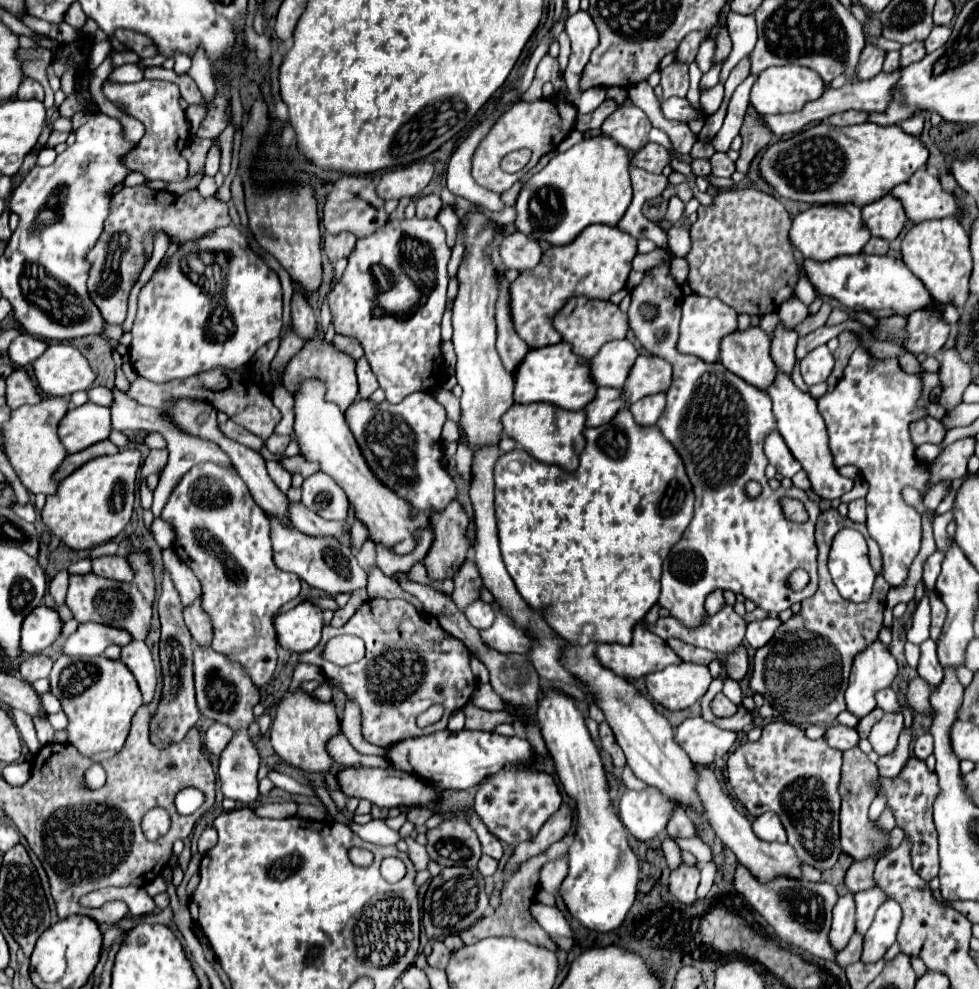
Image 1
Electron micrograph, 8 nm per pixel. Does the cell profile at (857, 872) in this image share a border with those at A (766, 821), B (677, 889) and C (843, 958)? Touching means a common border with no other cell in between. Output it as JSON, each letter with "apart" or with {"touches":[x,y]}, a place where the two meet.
{"A":"apart","B":"apart","C":"apart"}

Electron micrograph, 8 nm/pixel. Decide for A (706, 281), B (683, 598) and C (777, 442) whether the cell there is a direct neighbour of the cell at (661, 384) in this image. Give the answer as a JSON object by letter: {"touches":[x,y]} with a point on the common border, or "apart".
{"A":"apart","B":{"touches":[668,362]},"C":"apart"}

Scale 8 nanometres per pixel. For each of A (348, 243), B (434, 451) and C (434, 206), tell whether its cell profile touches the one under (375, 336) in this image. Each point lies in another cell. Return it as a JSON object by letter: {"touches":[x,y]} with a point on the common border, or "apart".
{"A":{"touches":[354,248]},"B":{"touches":[405,397]},"C":{"touches":[426,218]}}

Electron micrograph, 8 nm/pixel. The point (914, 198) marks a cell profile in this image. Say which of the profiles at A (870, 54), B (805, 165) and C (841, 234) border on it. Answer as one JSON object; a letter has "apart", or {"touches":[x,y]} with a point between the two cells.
{"A":"apart","B":{"touches":[908,179]},"C":"apart"}

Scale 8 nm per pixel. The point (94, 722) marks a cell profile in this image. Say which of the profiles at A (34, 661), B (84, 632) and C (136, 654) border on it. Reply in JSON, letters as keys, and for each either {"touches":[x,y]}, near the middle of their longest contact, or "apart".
{"A":{"touches":[51,668]},"B":{"touches":[83,656]},"C":{"touches":[134,678]}}

